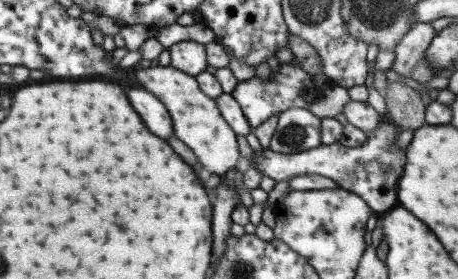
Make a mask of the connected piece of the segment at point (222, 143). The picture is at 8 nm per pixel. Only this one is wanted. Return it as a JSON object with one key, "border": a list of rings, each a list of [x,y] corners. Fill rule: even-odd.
{"border":[[[157,65],[138,68],[135,71],[135,78],[145,90],[155,94],[167,106],[173,118],[175,136],[197,154],[197,160],[205,166],[208,174],[217,174],[222,177],[230,168],[241,166],[242,159],[239,155],[235,132],[221,116],[216,99],[207,96],[199,88],[196,77],[177,70],[171,65]]]}

